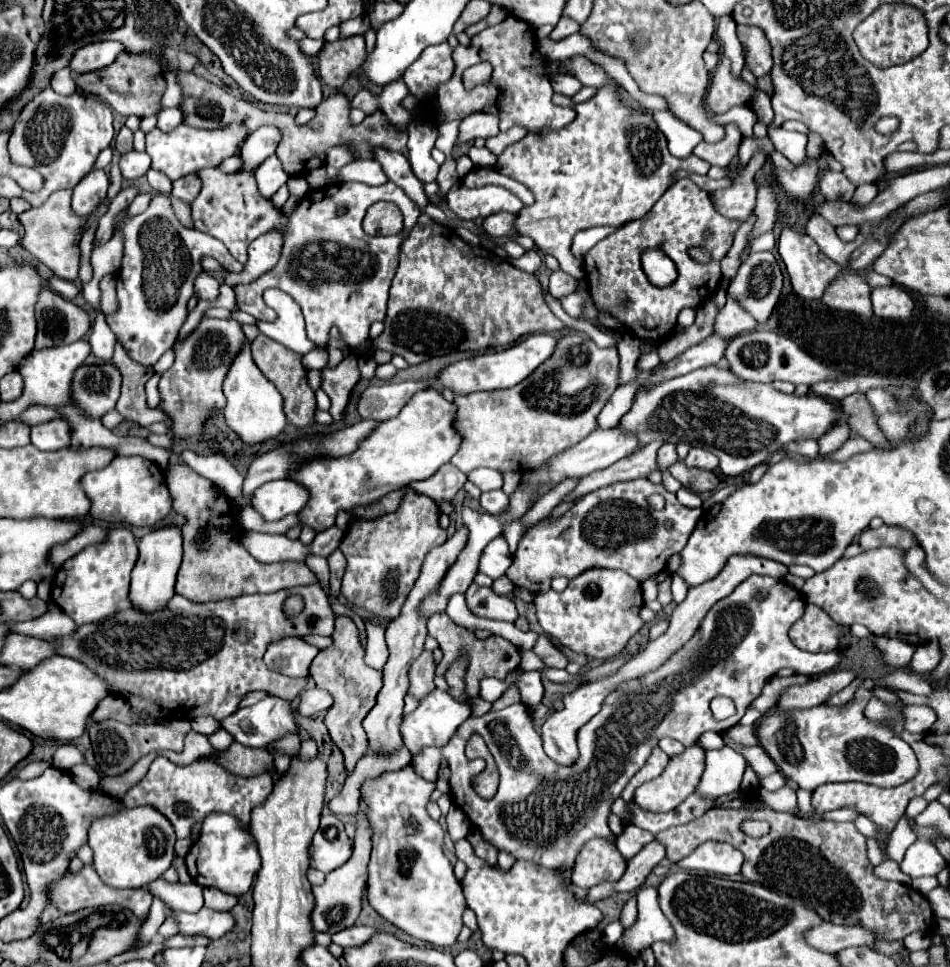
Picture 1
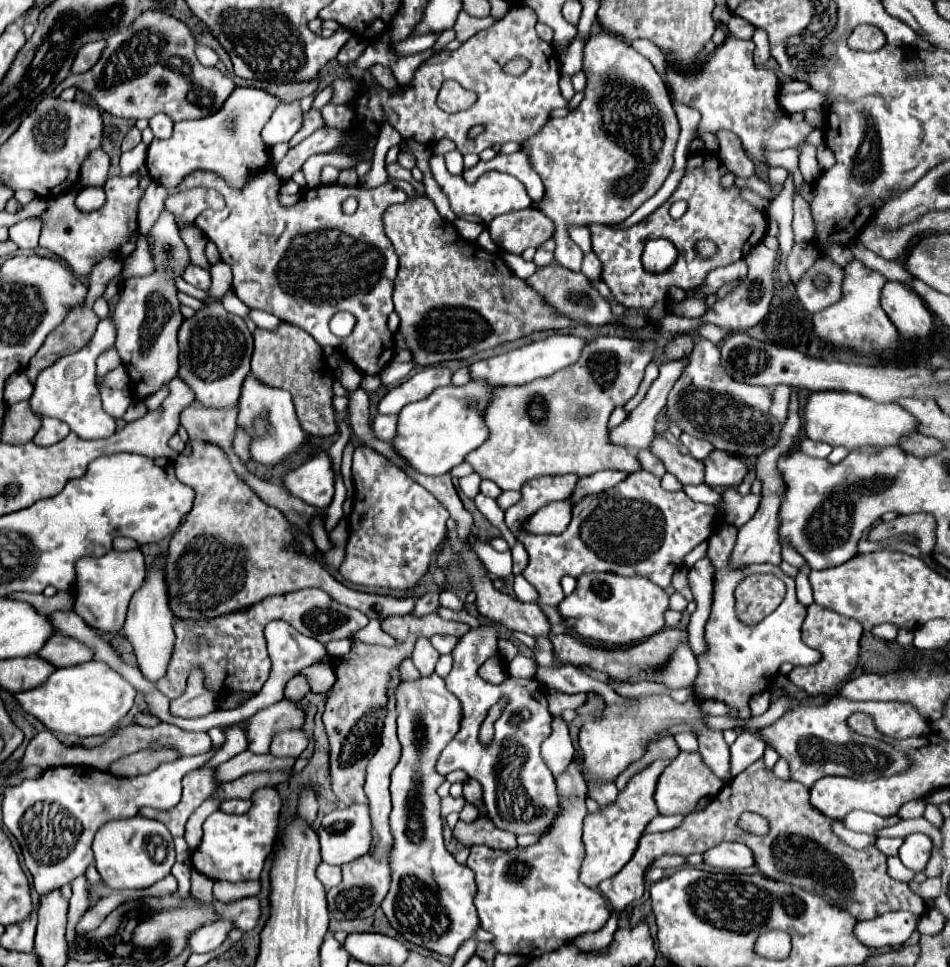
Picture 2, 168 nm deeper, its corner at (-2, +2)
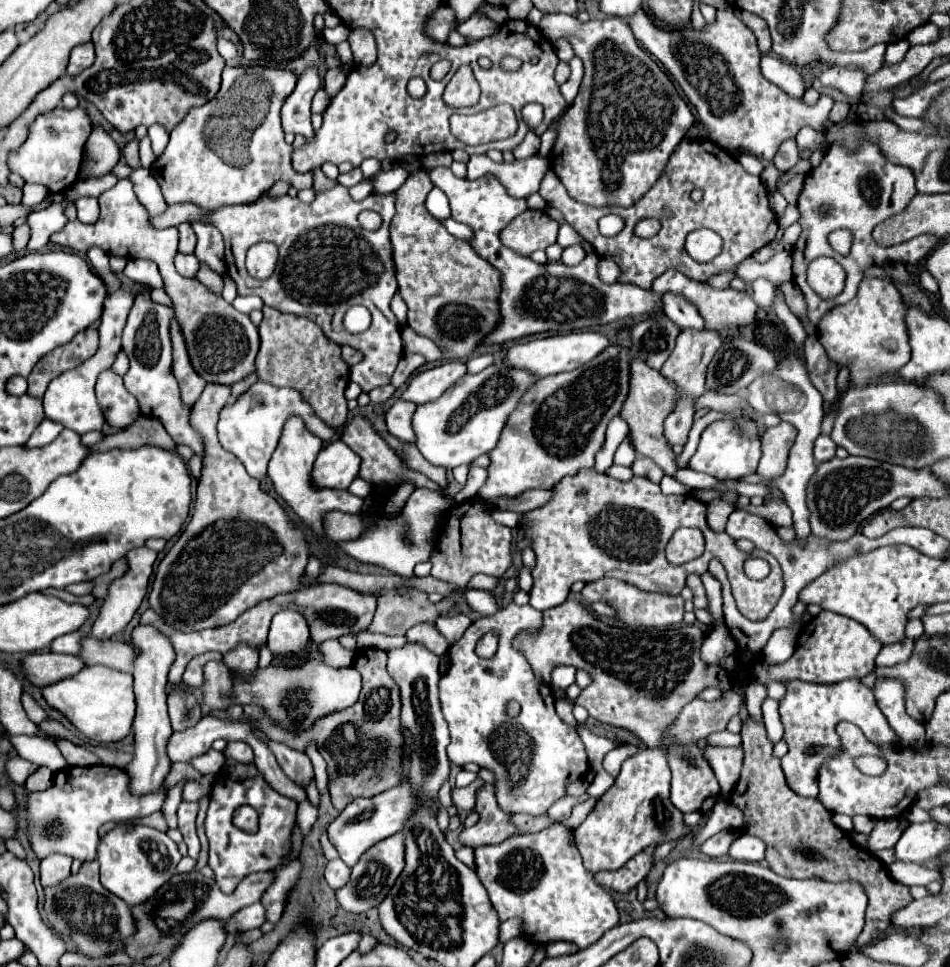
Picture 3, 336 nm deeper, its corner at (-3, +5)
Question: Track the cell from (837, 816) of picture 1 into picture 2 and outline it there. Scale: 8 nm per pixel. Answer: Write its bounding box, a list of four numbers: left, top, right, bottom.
[844,811,900,835]

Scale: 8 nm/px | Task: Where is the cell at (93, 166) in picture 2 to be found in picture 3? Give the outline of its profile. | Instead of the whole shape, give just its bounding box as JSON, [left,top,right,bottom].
[85,126,119,178]

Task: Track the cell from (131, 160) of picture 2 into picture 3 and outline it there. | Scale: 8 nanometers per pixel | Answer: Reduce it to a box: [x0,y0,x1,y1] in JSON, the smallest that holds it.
[67,174,117,202]

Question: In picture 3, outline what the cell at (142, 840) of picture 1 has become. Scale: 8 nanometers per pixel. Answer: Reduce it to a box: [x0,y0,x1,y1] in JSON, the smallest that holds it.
[97,826,181,906]

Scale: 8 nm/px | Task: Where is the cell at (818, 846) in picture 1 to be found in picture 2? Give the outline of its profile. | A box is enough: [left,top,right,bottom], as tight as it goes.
[572,761,926,951]

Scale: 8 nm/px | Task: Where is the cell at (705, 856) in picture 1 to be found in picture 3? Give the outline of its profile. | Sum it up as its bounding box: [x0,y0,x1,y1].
[729,834,765,862]

